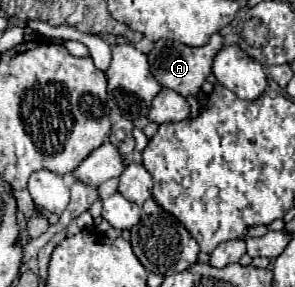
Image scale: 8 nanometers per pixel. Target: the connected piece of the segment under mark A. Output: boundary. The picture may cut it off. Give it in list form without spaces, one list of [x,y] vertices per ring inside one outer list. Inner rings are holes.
[[[214,33],[210,37],[210,41],[202,47],[188,47],[188,45],[178,43],[178,41],[156,41],[154,49],[148,53],[152,75],[160,81],[162,87],[174,89],[184,97],[190,95],[198,101],[200,107],[204,107],[206,105],[206,95],[202,93],[202,85],[204,85],[206,77],[212,73],[212,61],[222,47],[224,47],[224,37],[220,33]]]

